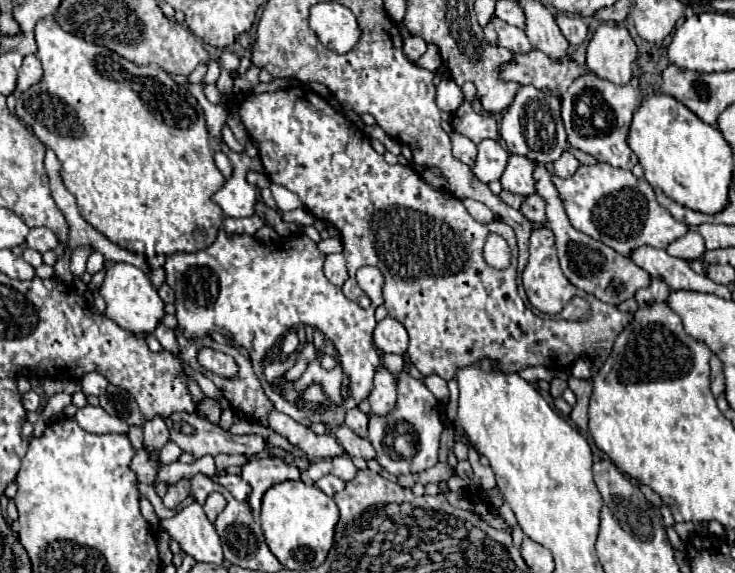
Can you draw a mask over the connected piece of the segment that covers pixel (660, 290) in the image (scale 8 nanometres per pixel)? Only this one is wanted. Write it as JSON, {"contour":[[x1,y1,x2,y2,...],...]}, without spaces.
{"contour":[[652,280,650,288,644,288,636,296,636,300,638,300,640,306,644,306,648,302,662,302,666,298,668,298,668,288,666,288,666,284,662,284,662,280]]}

